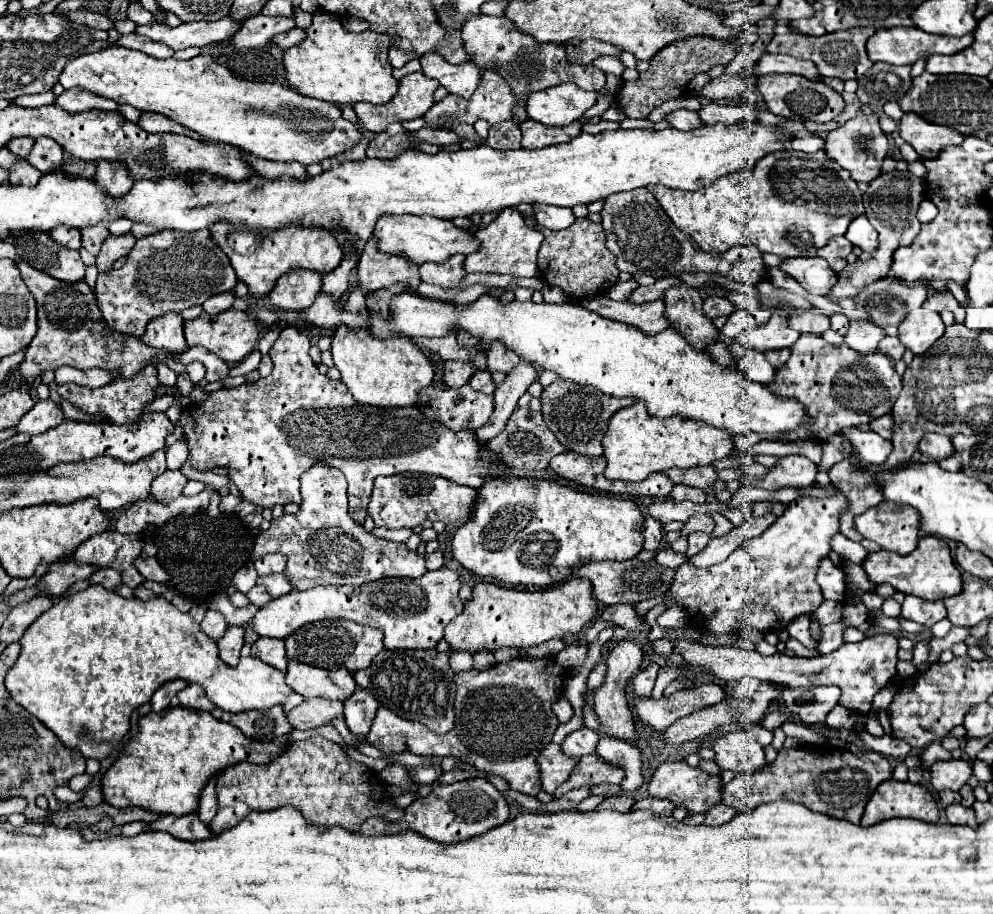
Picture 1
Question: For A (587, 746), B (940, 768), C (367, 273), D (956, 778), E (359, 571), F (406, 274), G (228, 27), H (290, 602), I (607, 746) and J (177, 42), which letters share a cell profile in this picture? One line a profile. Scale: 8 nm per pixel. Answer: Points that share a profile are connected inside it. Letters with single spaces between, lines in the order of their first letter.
A
B D
C F
E
G J
H
I

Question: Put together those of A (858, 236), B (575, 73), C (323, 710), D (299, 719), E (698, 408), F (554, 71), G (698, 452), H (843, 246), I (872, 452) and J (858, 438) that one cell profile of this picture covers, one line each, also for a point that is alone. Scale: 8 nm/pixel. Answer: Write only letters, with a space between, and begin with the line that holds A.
A
B F
C D
E
G
H
I J

